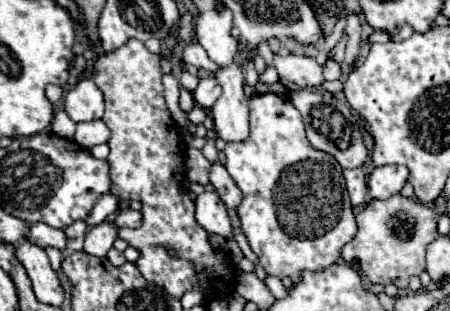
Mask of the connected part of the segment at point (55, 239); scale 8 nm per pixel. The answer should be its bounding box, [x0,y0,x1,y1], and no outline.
[29,223,67,251]

